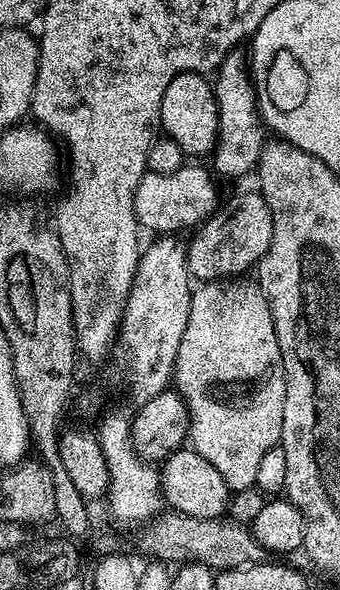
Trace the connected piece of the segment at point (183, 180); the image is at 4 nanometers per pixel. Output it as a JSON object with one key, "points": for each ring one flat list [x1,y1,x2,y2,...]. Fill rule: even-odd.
{"points":[[185,164,178,172,169,174,145,173,134,192,134,212,137,223,145,231,153,230,156,236,176,236,179,230,191,231,208,221,217,213,216,186,212,183,211,169],[145,226,145,227,144,227],[192,226,192,227,191,227]]}

